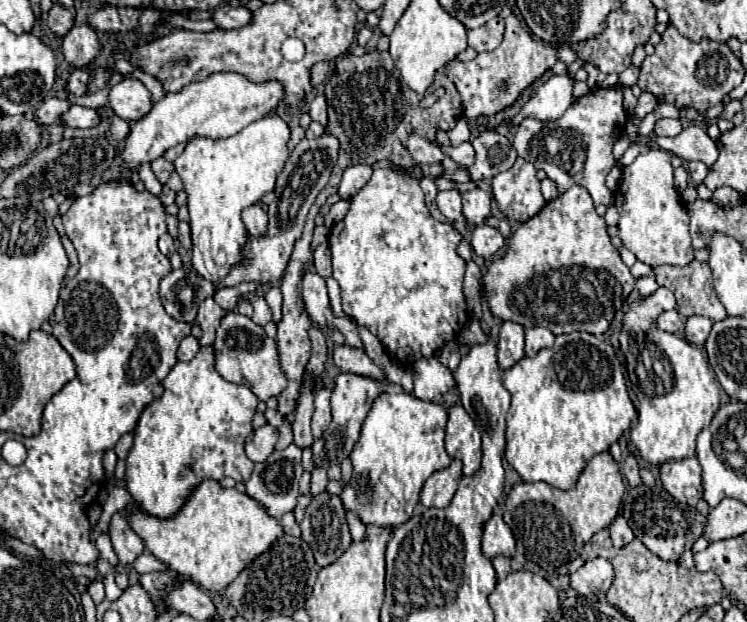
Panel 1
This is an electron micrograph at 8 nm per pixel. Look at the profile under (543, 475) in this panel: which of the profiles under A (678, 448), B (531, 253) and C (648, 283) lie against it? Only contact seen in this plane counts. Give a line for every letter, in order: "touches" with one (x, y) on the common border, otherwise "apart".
A: touches (635, 417)
B: touches (580, 331)
C: apart

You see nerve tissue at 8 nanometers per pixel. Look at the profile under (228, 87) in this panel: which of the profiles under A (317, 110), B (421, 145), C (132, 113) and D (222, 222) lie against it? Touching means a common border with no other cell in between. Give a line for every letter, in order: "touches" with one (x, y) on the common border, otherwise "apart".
A: apart
B: apart
C: touches (145, 115)
D: touches (230, 135)

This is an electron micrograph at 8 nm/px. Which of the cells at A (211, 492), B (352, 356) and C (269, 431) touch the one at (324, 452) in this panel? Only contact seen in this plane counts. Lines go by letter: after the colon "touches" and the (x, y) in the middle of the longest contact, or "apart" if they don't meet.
A: apart
B: touches (363, 375)
C: apart

